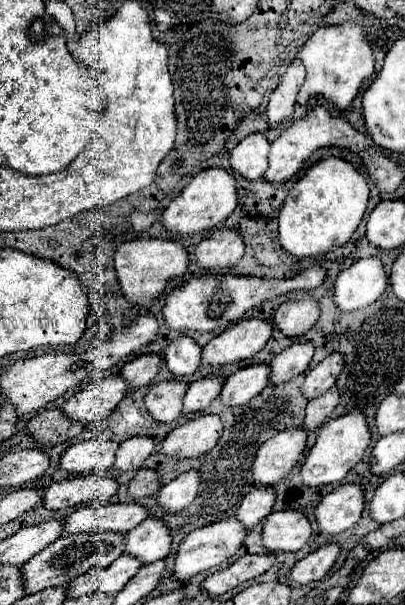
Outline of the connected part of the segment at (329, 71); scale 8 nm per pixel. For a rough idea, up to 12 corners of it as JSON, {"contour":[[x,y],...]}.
{"contour":[[357,22],[315,30],[299,56],[299,104],[321,96],[351,106],[373,76]]}

